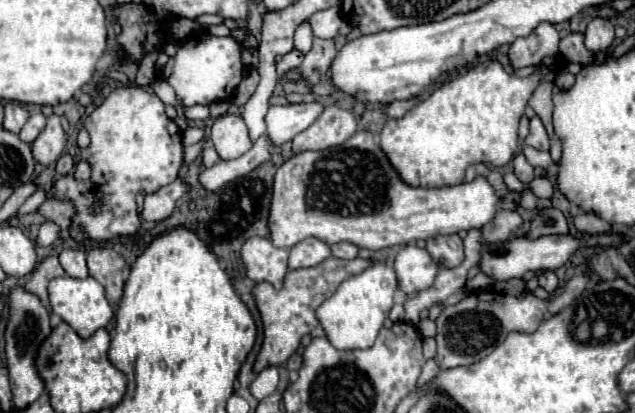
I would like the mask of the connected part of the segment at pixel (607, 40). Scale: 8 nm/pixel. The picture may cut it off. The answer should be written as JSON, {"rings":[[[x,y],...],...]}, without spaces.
{"rings":[[[594,18],[586,28],[586,48],[592,52],[606,52],[614,42],[614,26],[606,18]]]}

